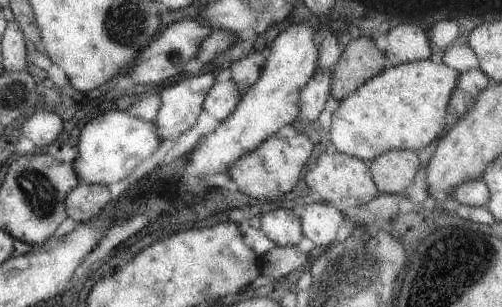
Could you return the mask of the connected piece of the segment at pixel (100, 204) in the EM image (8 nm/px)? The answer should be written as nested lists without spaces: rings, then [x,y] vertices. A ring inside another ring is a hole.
[[[81,181],[66,193],[63,200],[66,217],[83,223],[97,216],[111,202],[107,186],[85,184]]]

